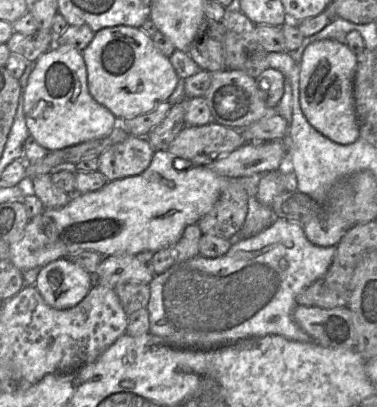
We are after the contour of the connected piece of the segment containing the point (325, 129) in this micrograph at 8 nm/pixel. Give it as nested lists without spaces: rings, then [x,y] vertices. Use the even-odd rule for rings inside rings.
[[[334,39],[309,44],[299,64],[299,100],[304,116],[310,125],[331,141],[348,145],[360,138],[354,107],[354,77],[356,55]]]

